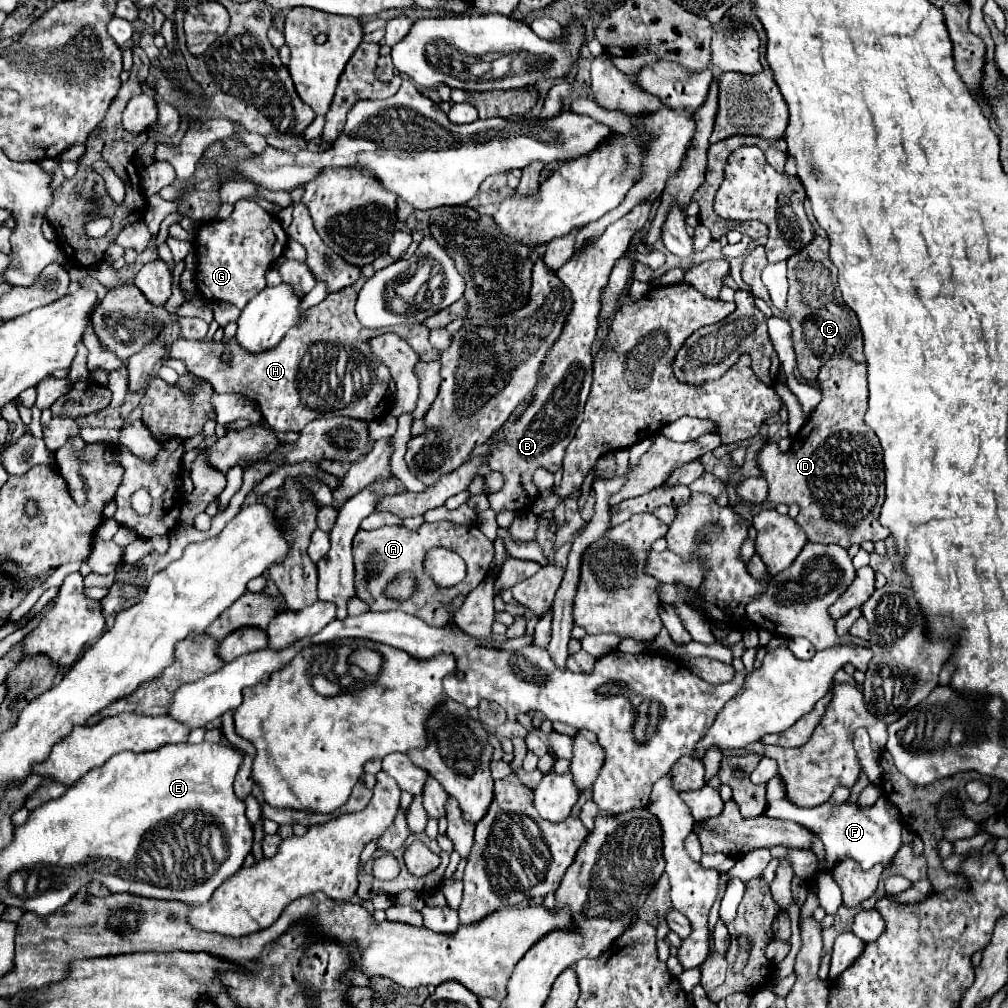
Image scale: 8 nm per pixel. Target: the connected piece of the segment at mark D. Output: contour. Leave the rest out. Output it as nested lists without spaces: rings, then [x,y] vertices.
[[[831,355],[823,367],[819,369],[819,387],[823,391],[823,401],[817,405],[817,409],[809,415],[807,423],[799,429],[799,433],[795,435],[793,439],[793,445],[787,453],[781,453],[777,445],[765,445],[765,449],[759,453],[759,463],[761,463],[761,471],[763,471],[763,477],[767,479],[769,483],[769,499],[773,505],[779,505],[779,503],[787,503],[787,505],[793,505],[797,503],[799,505],[799,515],[795,519],[795,523],[805,531],[807,535],[807,541],[809,543],[833,543],[833,545],[841,545],[845,549],[849,549],[849,545],[857,543],[861,545],[863,541],[879,541],[879,539],[887,539],[889,537],[889,529],[883,527],[879,523],[879,511],[881,511],[881,505],[885,501],[885,475],[883,475],[883,449],[881,449],[881,443],[877,439],[877,435],[865,425],[863,421],[863,415],[867,411],[867,365],[861,365],[861,363],[855,363],[849,359],[849,355]]]

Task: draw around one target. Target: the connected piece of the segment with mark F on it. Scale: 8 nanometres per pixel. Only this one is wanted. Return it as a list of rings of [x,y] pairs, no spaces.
[[[879,797],[875,805],[865,807],[865,809],[861,809],[855,803],[843,803],[843,805],[823,803],[819,807],[801,808],[793,807],[787,799],[779,799],[767,805],[765,815],[779,817],[779,819],[791,819],[807,827],[809,831],[813,831],[827,849],[829,867],[833,867],[837,859],[847,859],[847,857],[855,859],[863,869],[871,869],[877,863],[881,863],[883,867],[889,867],[893,855],[901,847],[901,829],[903,829],[901,813],[885,797]]]

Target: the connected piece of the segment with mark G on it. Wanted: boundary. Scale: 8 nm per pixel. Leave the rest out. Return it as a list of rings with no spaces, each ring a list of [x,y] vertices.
[[[237,201],[229,219],[221,219],[221,221],[213,219],[213,221],[201,223],[197,233],[195,233],[195,247],[197,247],[197,257],[199,257],[197,271],[195,271],[195,281],[197,281],[201,297],[207,299],[207,301],[233,303],[235,307],[243,309],[245,303],[249,299],[253,299],[253,295],[257,295],[261,289],[265,289],[265,271],[275,261],[273,245],[277,243],[277,257],[279,257],[285,249],[287,239],[289,237],[283,231],[283,227],[279,225],[279,221],[275,217],[271,217],[267,211],[263,211],[253,201]]]

